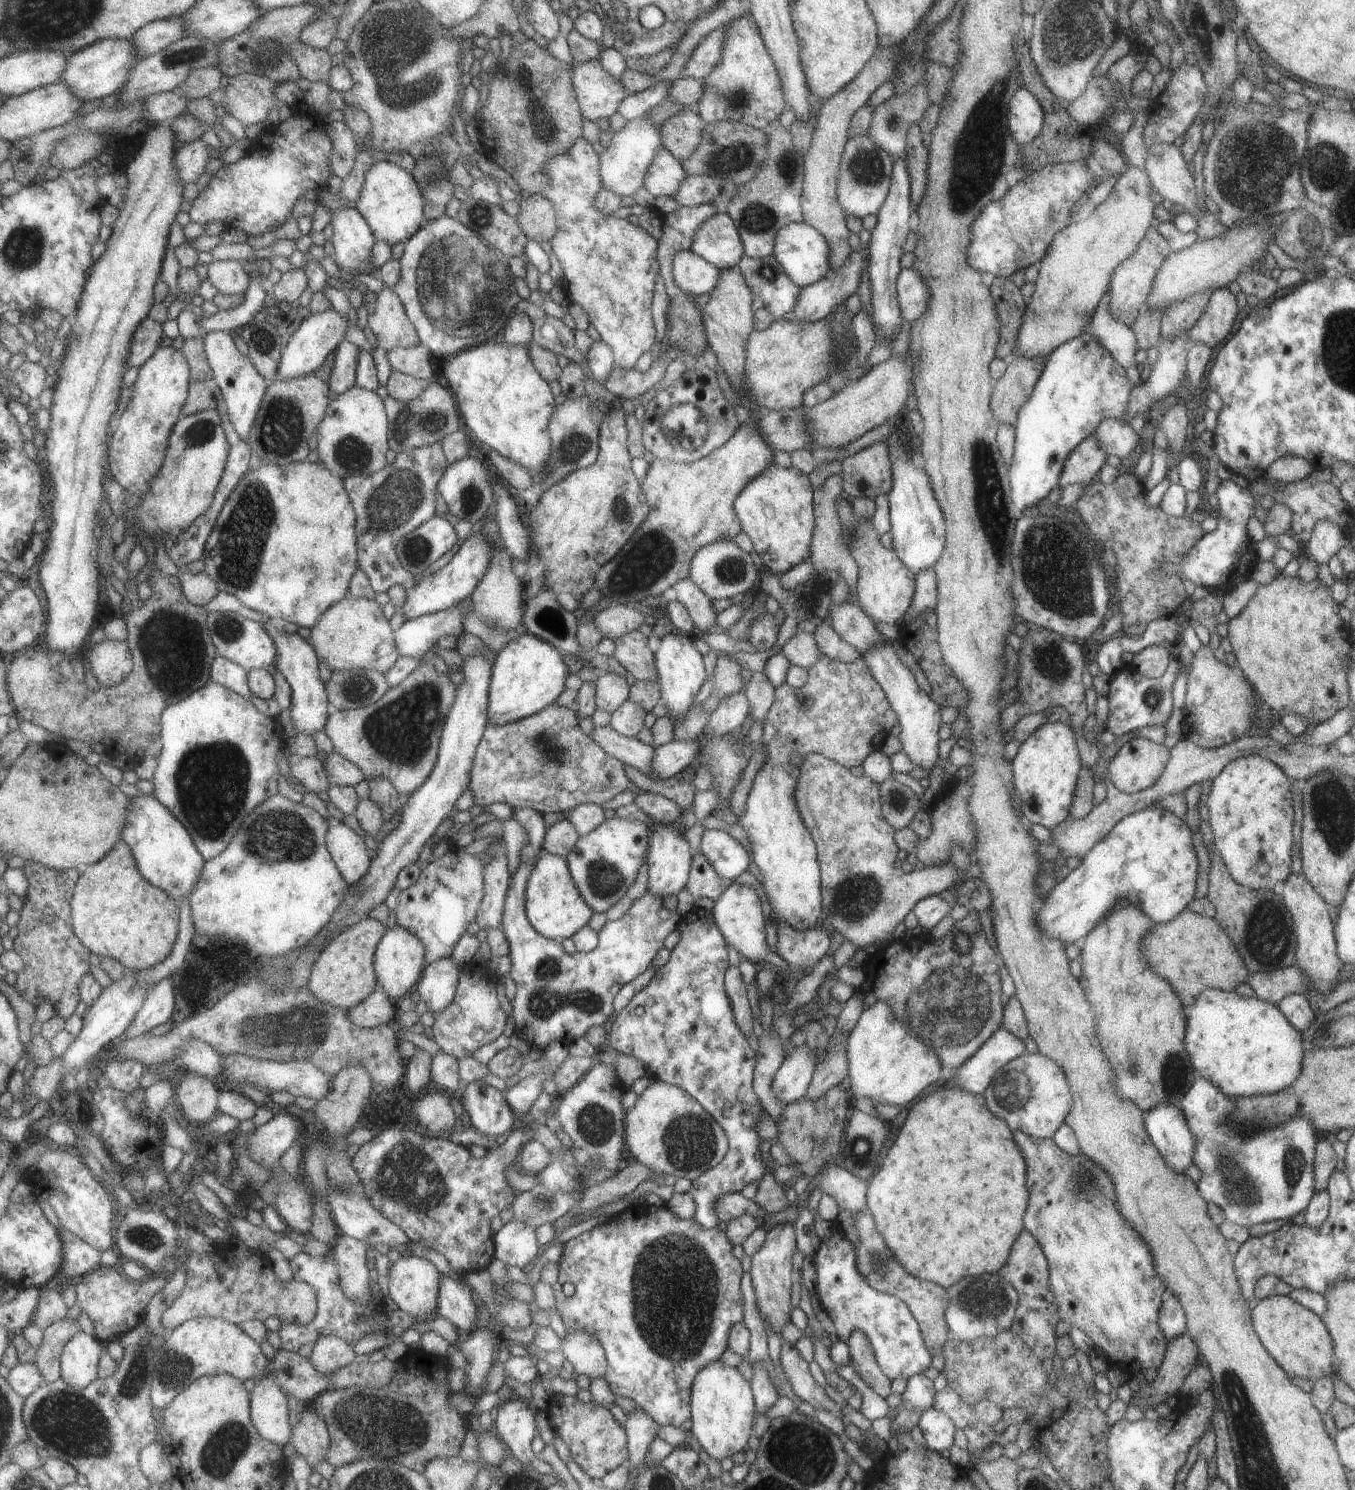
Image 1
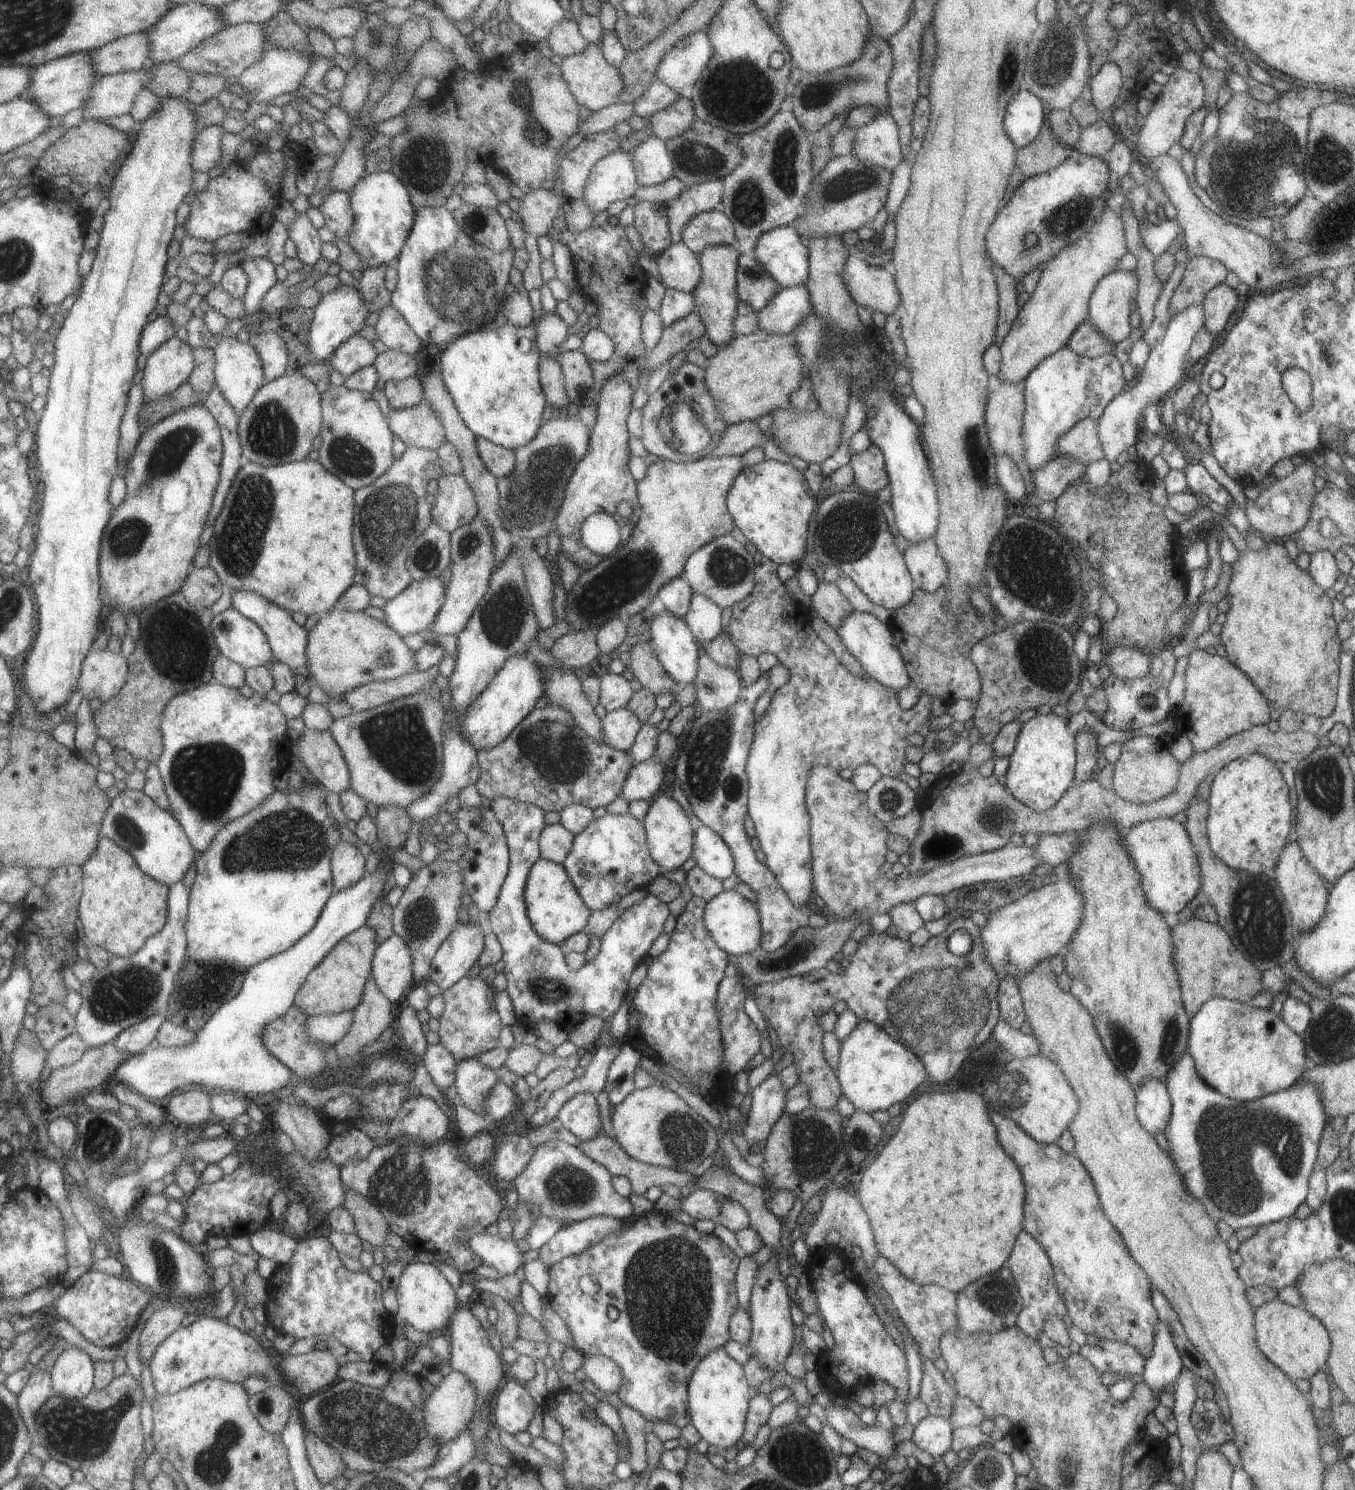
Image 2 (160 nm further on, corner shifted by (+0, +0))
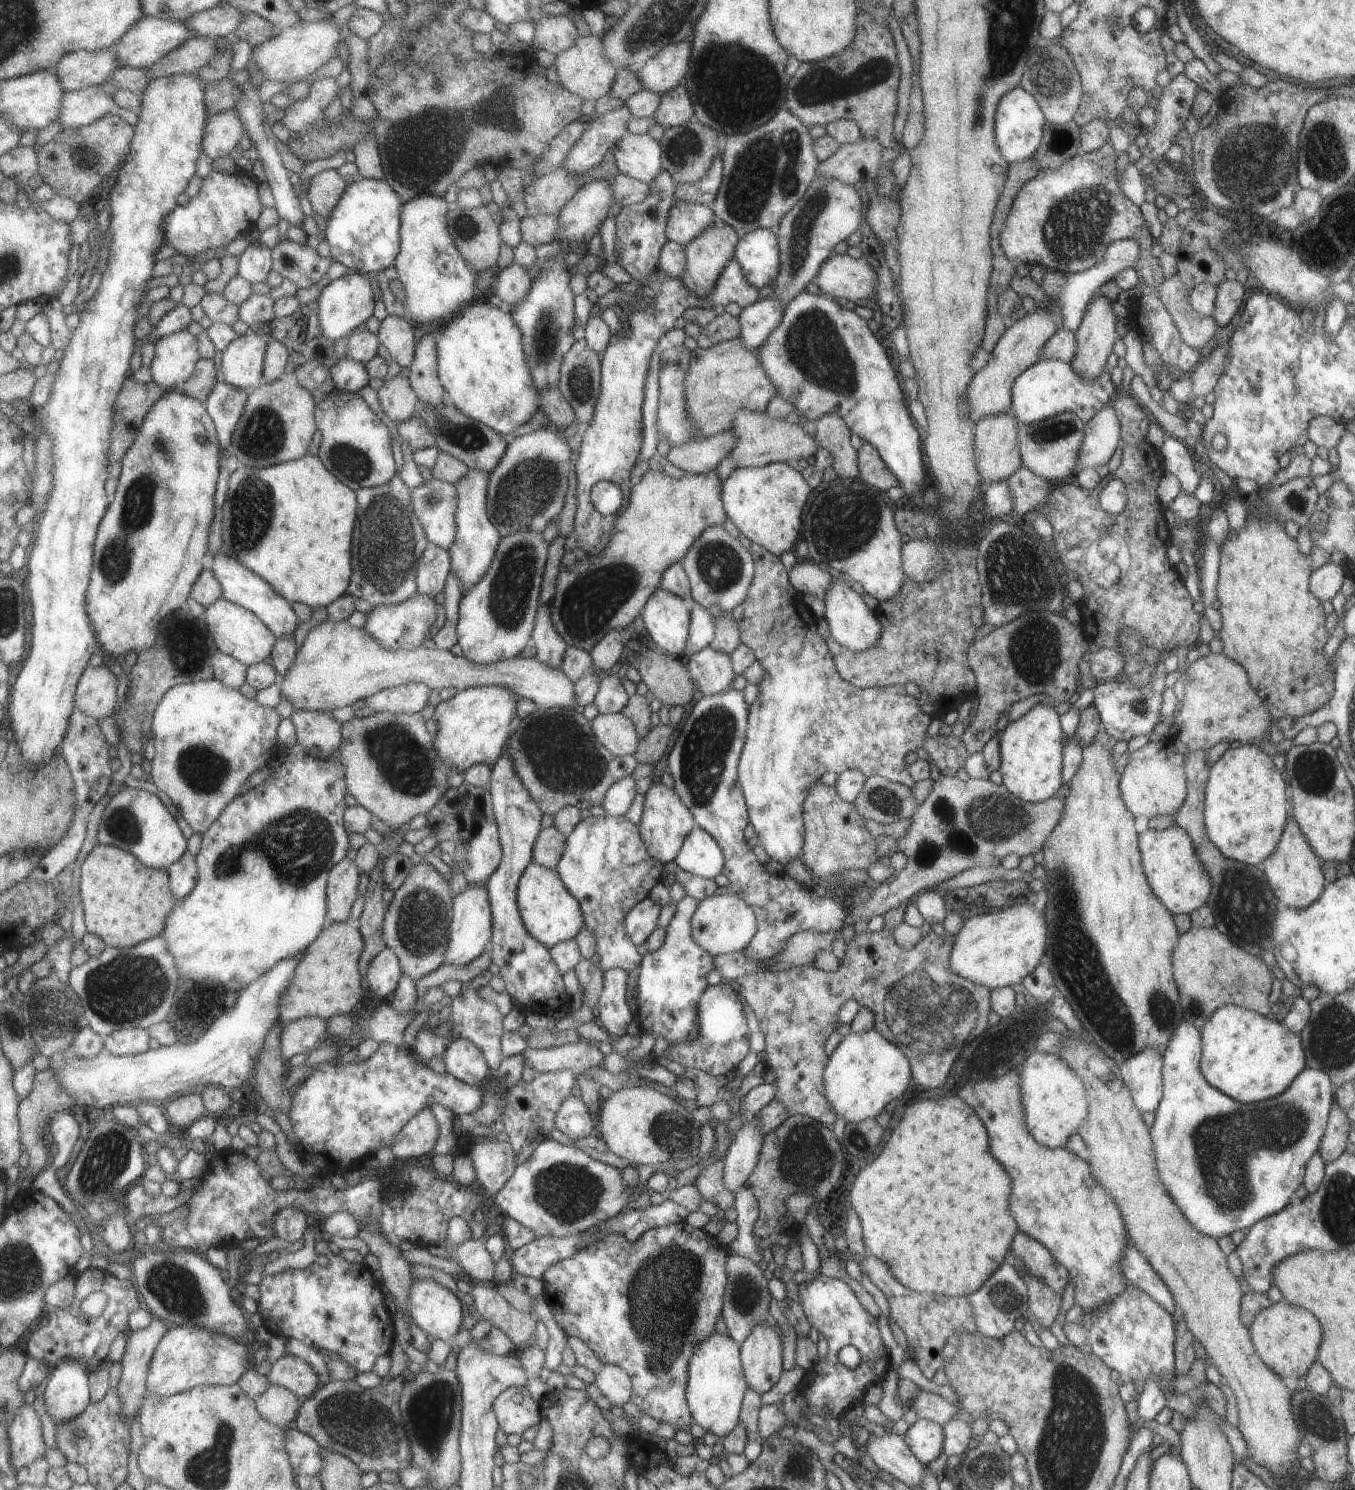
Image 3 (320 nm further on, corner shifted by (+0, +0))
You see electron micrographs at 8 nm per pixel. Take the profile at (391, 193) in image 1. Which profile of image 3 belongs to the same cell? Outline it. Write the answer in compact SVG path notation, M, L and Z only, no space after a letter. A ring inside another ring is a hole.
M375 178L353 179L348 186L341 202L335 206L335 210L326 218L326 240L331 244L332 258L345 267L359 272L383 273L389 266L396 265L402 248L401 228L403 226L404 201L393 190L393 186L386 180Z

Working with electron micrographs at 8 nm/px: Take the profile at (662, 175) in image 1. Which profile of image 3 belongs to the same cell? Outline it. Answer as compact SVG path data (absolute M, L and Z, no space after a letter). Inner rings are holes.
M628 133L612 147L618 173L649 185L663 171L659 144L647 133Z

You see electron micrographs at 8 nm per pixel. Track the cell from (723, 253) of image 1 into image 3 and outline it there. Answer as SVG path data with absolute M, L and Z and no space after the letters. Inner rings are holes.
M674 202L667 214L665 236L668 240L685 246L689 240L701 234L707 226L721 223L722 221L713 214L709 205Z

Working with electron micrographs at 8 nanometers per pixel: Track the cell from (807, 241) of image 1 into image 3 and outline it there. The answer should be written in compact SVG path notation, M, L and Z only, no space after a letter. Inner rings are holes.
M758 229L738 238L732 260L739 262L739 268L751 286L757 289L769 286L782 270L775 231Z

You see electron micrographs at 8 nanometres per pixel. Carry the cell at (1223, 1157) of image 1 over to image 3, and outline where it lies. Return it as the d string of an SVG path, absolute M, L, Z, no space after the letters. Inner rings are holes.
M1181 1022L1180 1025L1175 1028L1175 1032L1171 1034L1171 1038L1169 1038L1169 1042L1167 1042L1167 1048L1165 1048L1162 1054L1162 1098L1159 1100L1159 1106L1157 1106L1154 1112L1155 1121L1153 1122L1153 1126L1151 1126L1148 1132L1151 1136L1153 1154L1155 1154L1155 1166L1157 1166L1161 1184L1165 1186L1165 1190L1167 1190L1167 1194L1171 1196L1173 1204L1181 1210L1181 1214L1185 1216L1187 1222L1189 1222L1195 1230L1203 1232L1205 1236L1218 1239L1221 1236L1230 1235L1237 1230L1246 1231L1259 1220L1279 1212L1279 1210L1282 1210L1295 1200L1295 1191L1298 1186L1302 1184L1305 1166L1309 1158L1311 1158L1315 1152L1318 1152L1319 1144L1326 1128L1329 1110L1331 1110L1331 1106L1334 1103L1335 1087L1323 1072L1306 1067L1304 1070L1301 1070L1300 1074L1297 1074L1296 1078L1293 1078L1291 1085L1279 1095L1249 1104L1239 1103L1232 1100L1229 1096L1222 1094L1203 1079L1199 1068L1200 1061L1201 1037L1199 1036L1199 1031L1188 1023Z

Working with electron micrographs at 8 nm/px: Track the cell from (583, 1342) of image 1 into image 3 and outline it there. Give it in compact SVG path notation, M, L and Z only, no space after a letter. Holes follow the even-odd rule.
M601 1364L601 1370L595 1374L593 1385L611 1405L619 1408L631 1397L629 1376L615 1364Z

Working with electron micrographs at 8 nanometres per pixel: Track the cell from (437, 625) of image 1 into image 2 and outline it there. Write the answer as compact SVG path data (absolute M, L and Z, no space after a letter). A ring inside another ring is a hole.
M477 515L470 523L458 528L452 532L452 576L448 582L448 593L445 604L437 615L437 620L432 626L429 633L424 633L428 639L436 634L453 634L459 636L466 629L467 623L474 613L476 606L481 602L481 596L487 590L488 580L491 571L494 569L496 562L494 561L494 546L492 541L492 532L490 526L482 519L481 515Z

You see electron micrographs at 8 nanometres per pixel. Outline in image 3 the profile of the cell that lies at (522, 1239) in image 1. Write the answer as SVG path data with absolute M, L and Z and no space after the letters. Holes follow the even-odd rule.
M449 1239L449 1242L443 1242L439 1246L429 1245L425 1249L433 1256L457 1262L473 1283L493 1283L495 1262L481 1240L471 1239L457 1246Z

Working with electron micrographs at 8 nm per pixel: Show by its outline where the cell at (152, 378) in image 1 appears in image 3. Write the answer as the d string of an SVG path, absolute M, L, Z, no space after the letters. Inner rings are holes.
M189 330L169 334L156 344L152 365L152 380L171 390L189 381L201 361L199 340Z

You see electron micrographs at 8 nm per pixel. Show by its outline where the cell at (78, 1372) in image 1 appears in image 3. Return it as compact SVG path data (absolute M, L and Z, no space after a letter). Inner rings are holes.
M63 1360L52 1369L44 1398L48 1415L55 1425L81 1416L92 1402L89 1372L79 1360Z

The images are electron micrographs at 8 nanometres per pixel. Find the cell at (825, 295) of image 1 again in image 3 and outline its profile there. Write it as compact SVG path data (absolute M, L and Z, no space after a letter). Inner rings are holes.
M765 298L753 302L751 306L742 308L737 317L739 320L739 336L741 344L747 350L755 350L769 338L769 332L781 322L785 304L781 306L777 300Z

